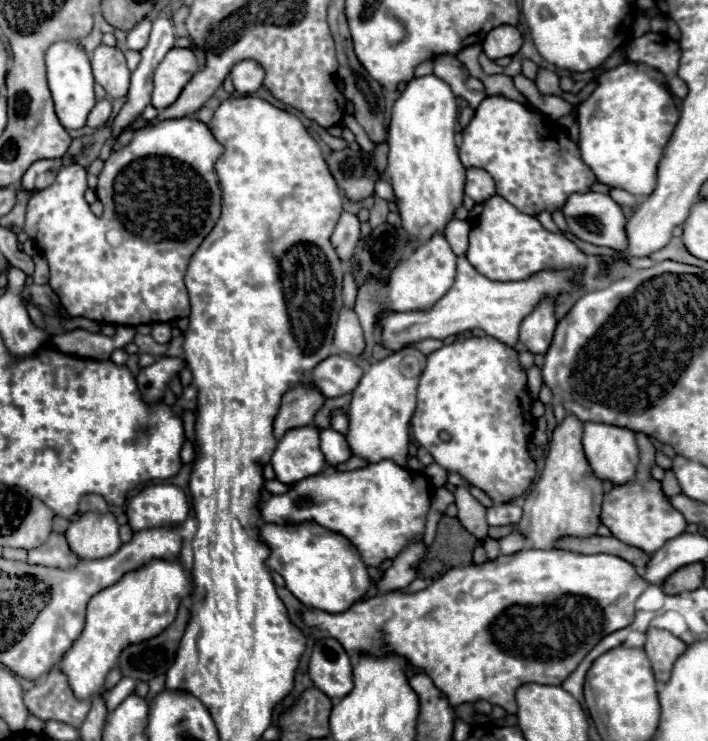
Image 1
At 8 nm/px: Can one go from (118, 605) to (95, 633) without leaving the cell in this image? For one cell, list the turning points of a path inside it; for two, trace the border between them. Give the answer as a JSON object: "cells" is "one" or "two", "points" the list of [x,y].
{"cells":"one","points":[[118,613],[104,641]]}

